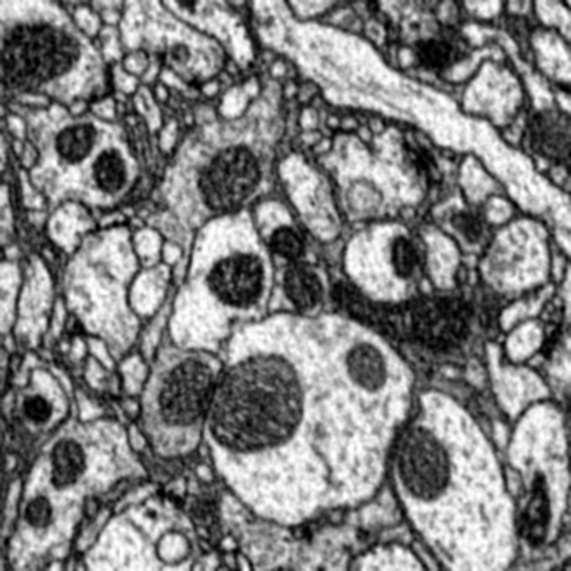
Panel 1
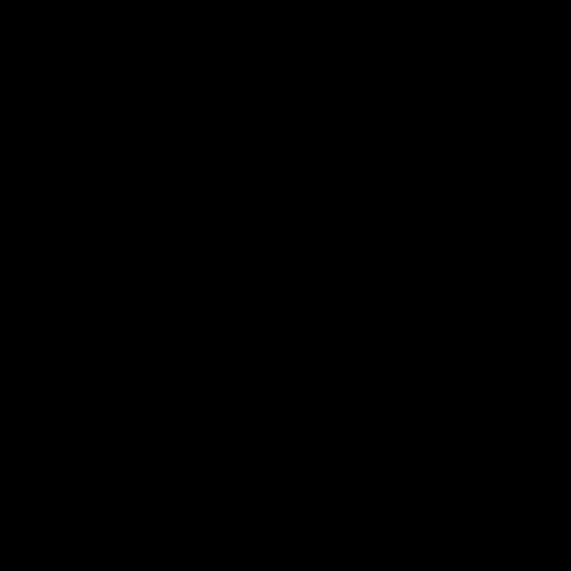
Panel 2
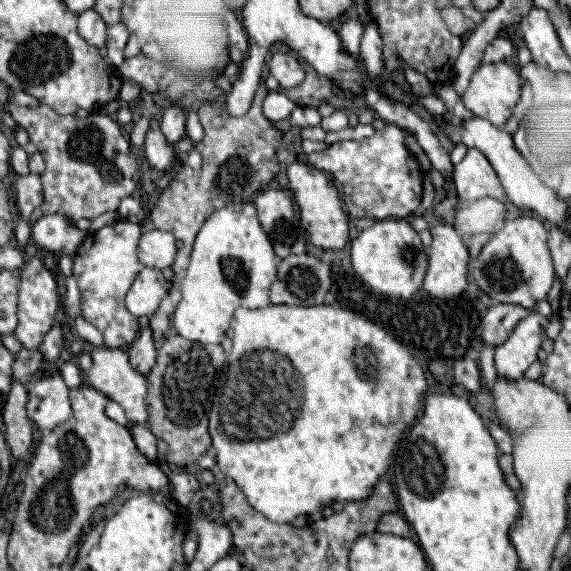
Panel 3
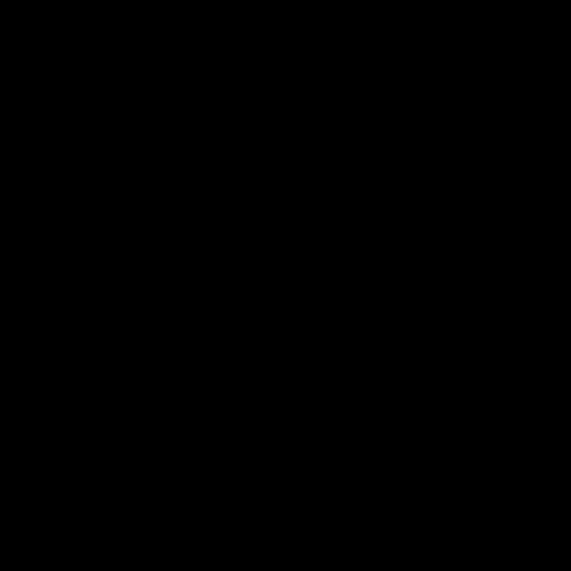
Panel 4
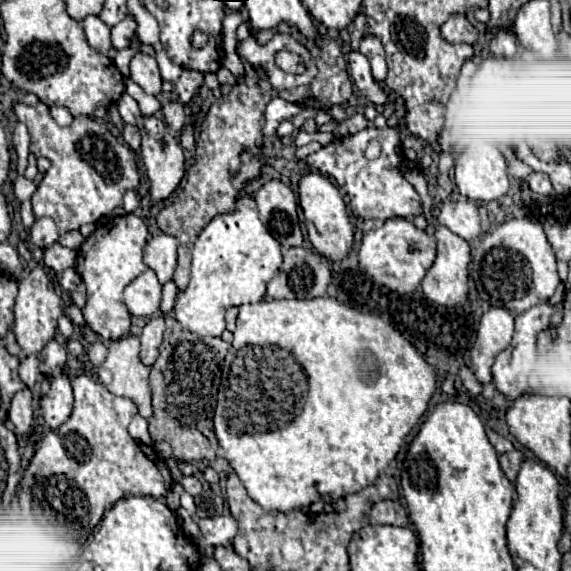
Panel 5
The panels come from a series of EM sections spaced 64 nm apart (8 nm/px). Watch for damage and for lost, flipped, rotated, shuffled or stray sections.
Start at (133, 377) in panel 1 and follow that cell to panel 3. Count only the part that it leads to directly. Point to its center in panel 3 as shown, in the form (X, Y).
(143, 351)

